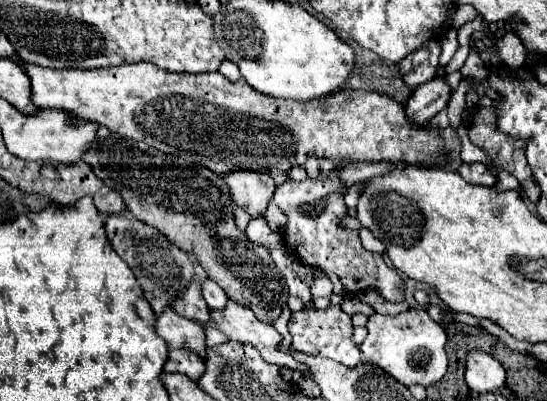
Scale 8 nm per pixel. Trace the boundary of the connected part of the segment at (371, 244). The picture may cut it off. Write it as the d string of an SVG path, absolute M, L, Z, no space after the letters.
M366 227L360 229L360 239L362 239L362 245L368 249L368 251L374 251L374 253L384 253L386 245L380 241L380 239L374 239L374 235L370 235L370 231Z

